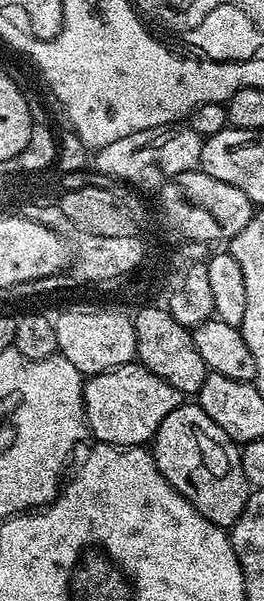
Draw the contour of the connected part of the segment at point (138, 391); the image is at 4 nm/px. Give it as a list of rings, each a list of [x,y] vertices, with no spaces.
[[[134,360],[123,364],[114,370],[108,370],[102,374],[92,375],[85,382],[85,425],[88,433],[97,437],[98,443],[107,446],[145,446],[152,443],[157,434],[159,424],[175,412],[175,408],[183,405],[183,396],[167,380],[159,380],[155,372],[151,372],[146,366]]]

